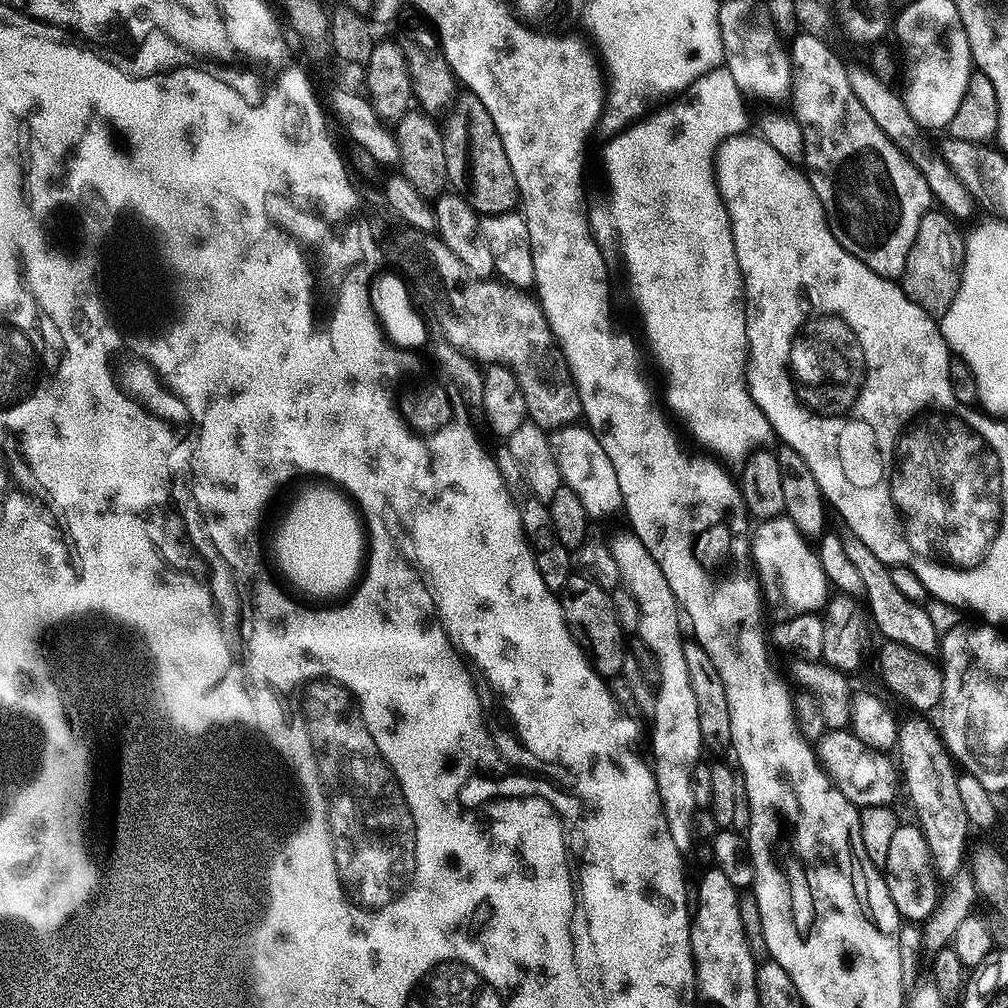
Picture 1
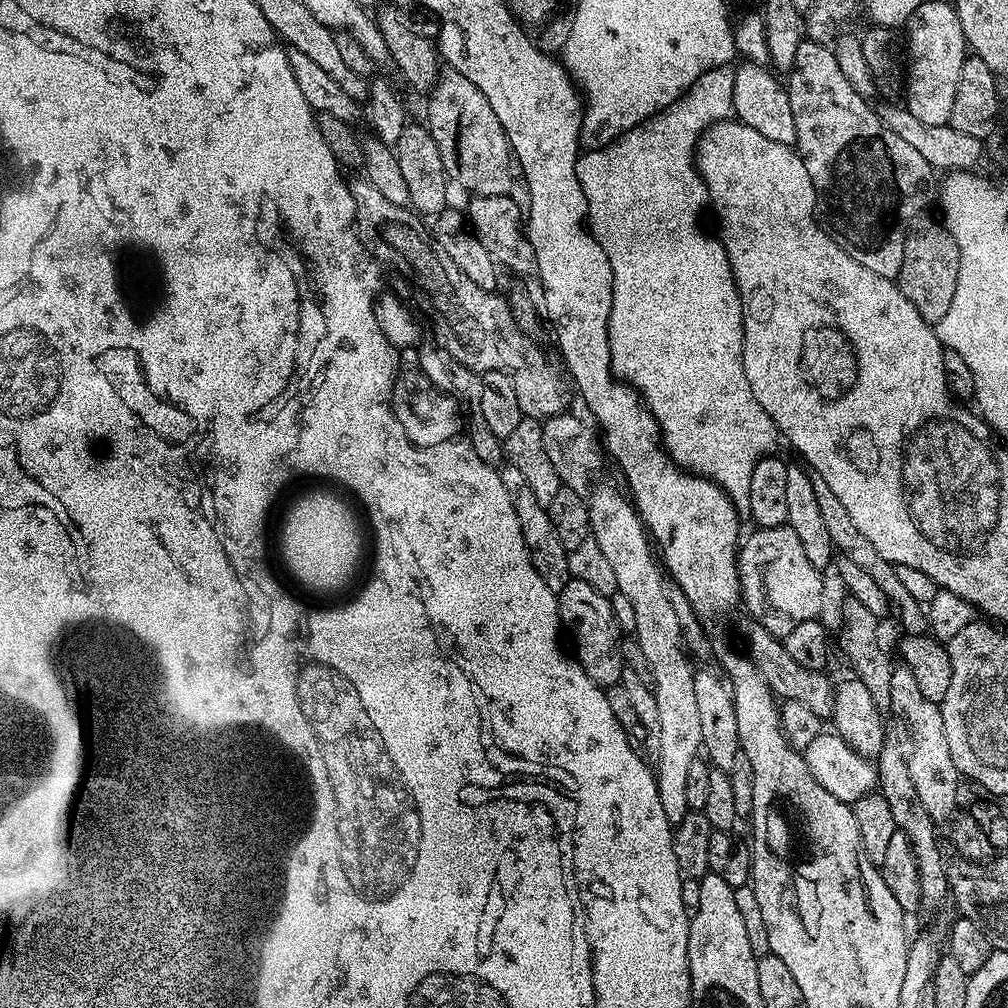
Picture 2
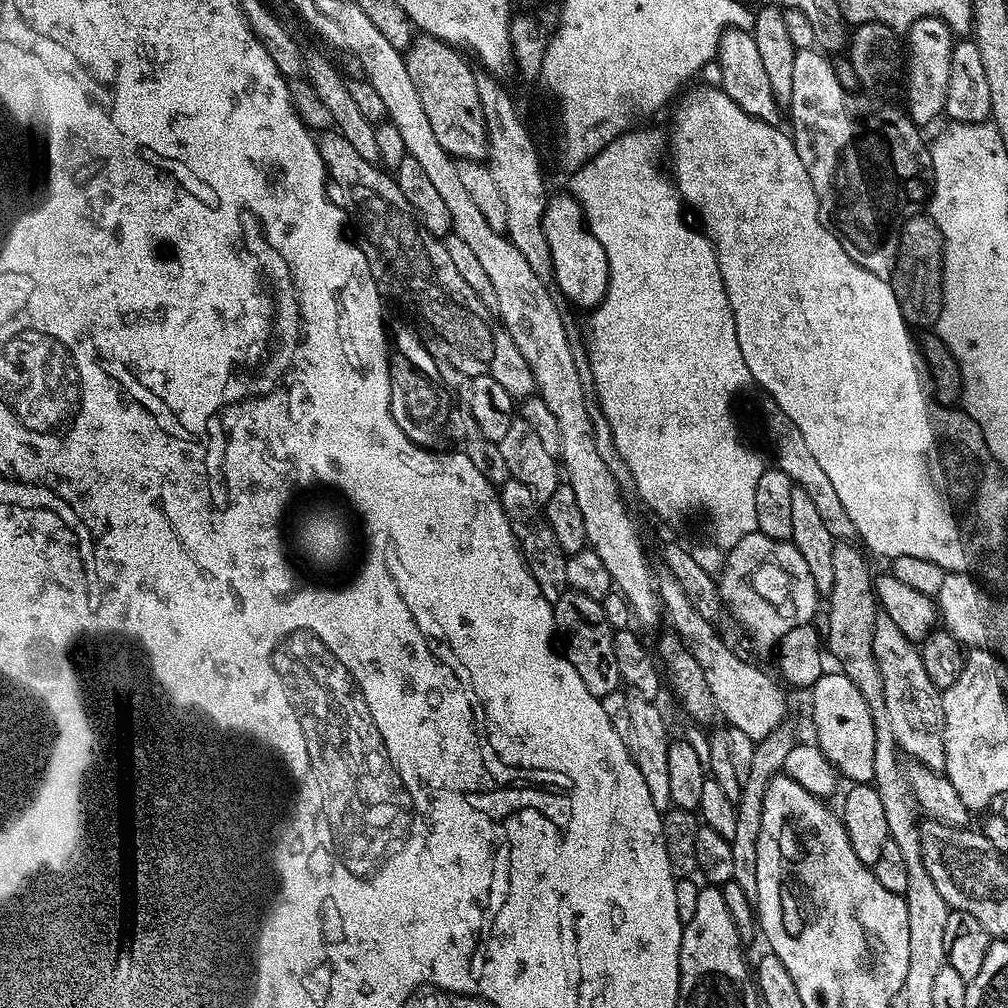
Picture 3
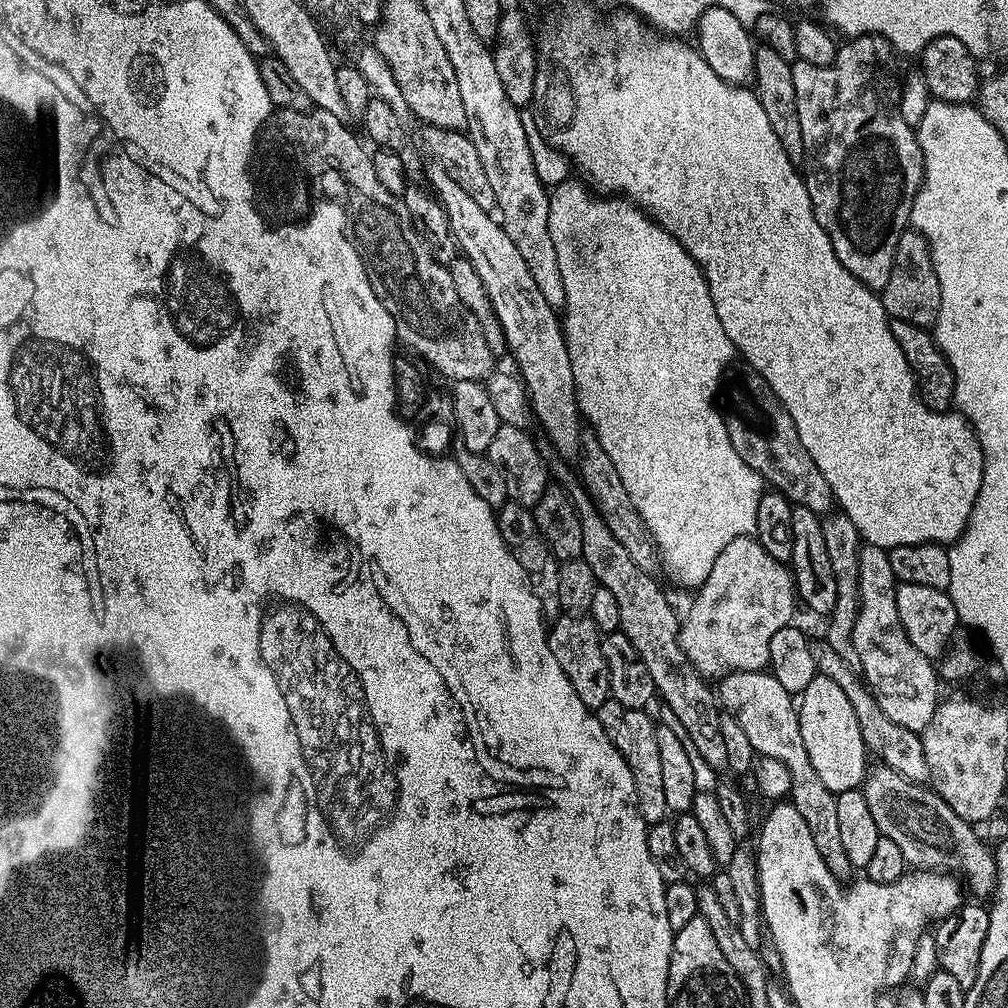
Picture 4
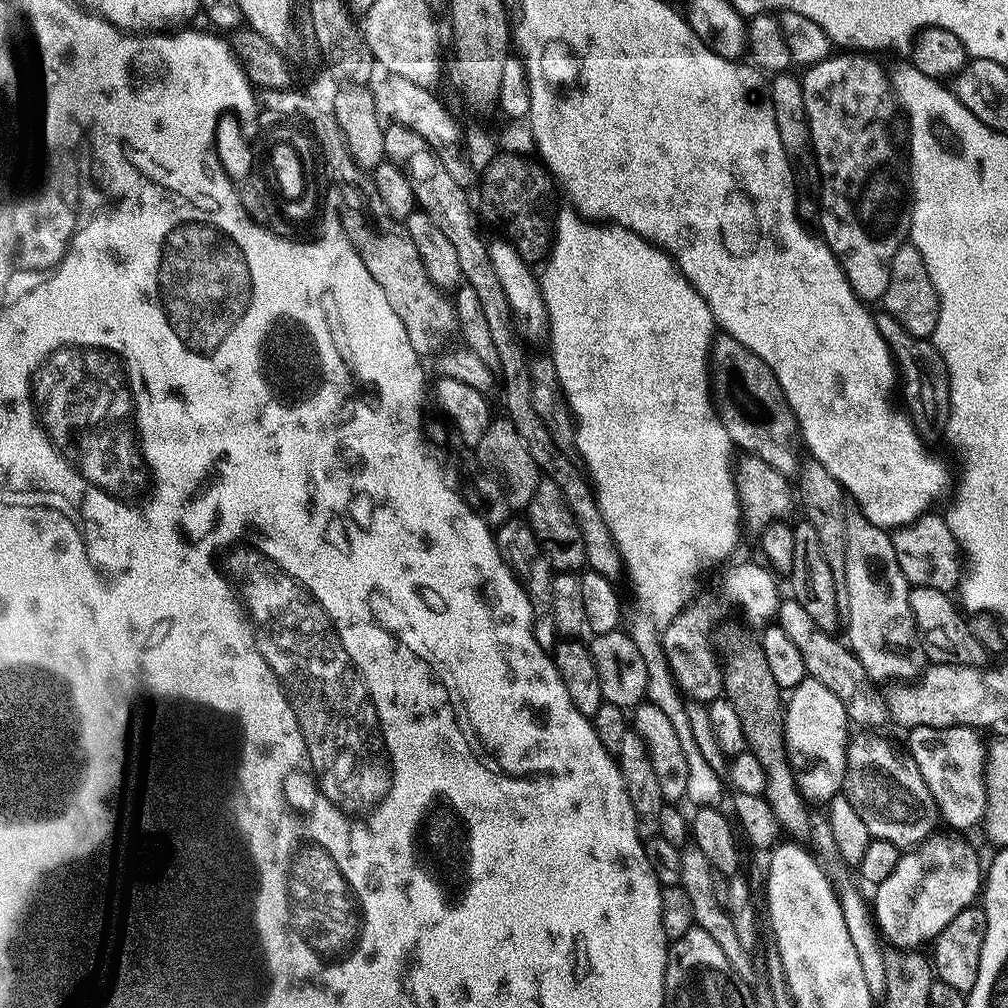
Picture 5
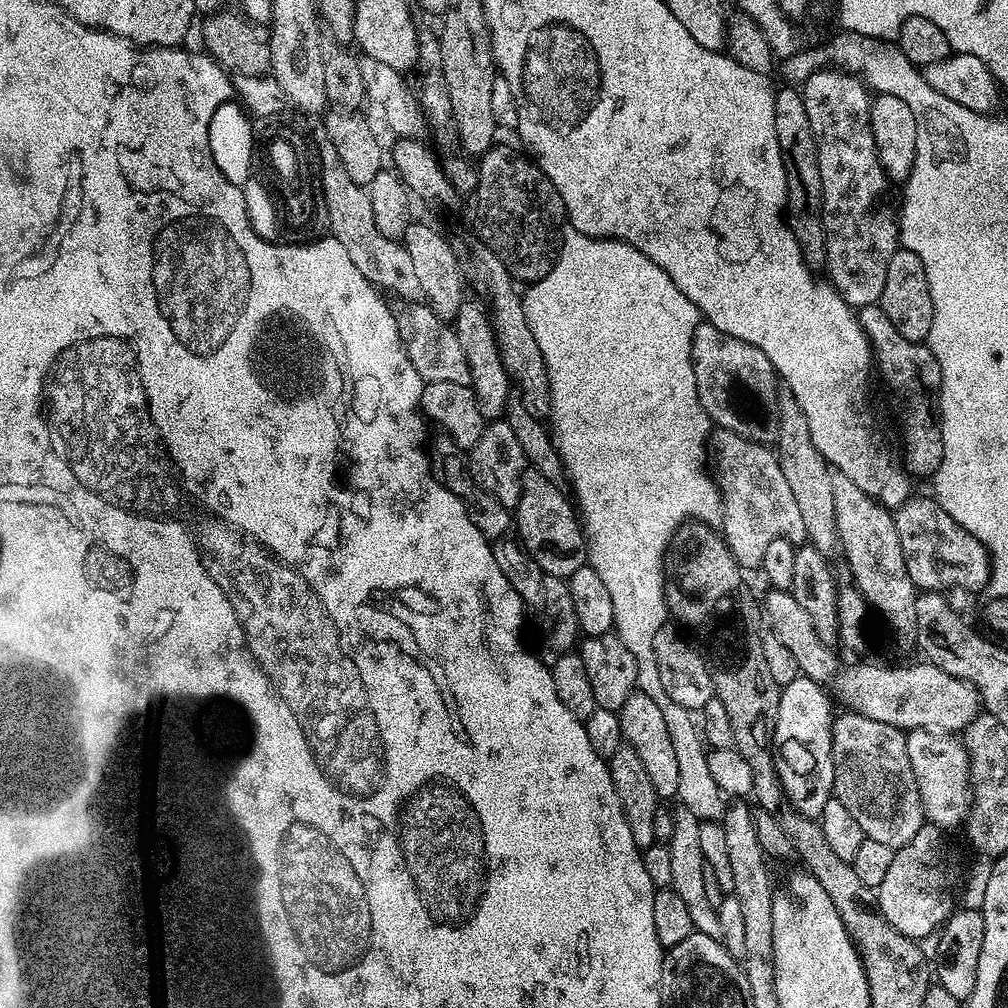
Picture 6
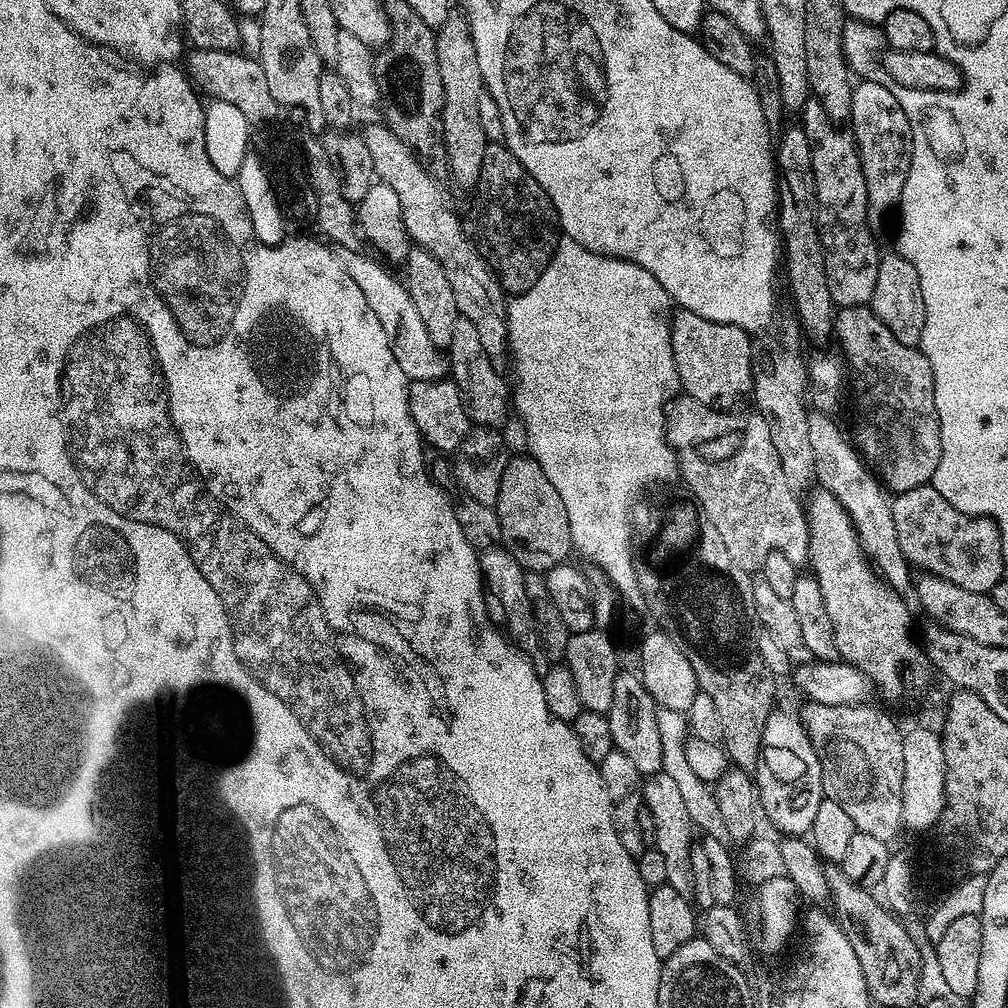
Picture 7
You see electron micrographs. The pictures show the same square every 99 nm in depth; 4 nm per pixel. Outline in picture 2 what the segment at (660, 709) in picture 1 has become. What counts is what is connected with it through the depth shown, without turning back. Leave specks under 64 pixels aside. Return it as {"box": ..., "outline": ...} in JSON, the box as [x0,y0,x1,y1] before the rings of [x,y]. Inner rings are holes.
{"box":[586,484,702,826],"outline":[[[599,484],[586,496],[592,527],[591,539],[598,542],[602,554],[610,562],[614,575],[618,578],[618,592],[626,594],[627,600],[634,606],[634,638],[638,646],[642,646],[648,672],[652,676],[650,688],[655,692],[658,702],[658,730],[654,733],[654,775],[658,798],[662,798],[662,810],[666,818],[675,826],[682,822],[682,818],[686,818],[690,810],[686,802],[686,773],[690,770],[690,762],[697,760],[702,752],[702,729],[694,695],[694,674],[697,669],[691,664],[693,661],[680,639],[674,606],[670,606],[670,598],[666,598],[665,575],[657,557],[656,560],[652,557],[652,548],[648,545],[650,533],[645,528],[640,513],[623,491],[620,493],[608,484]]]}

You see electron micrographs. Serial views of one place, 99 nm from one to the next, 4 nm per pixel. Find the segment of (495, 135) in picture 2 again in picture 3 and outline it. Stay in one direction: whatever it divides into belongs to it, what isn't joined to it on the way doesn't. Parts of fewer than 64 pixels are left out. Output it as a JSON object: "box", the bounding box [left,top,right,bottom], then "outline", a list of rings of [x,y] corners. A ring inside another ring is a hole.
{"box":[404,34,488,161],"outline":[[[427,34],[417,35],[413,39],[412,45],[404,52],[404,61],[406,70],[410,70],[414,90],[418,90],[418,98],[422,101],[422,107],[426,109],[430,126],[438,137],[442,150],[446,150],[448,155],[456,160],[483,161],[488,154],[488,131],[482,114],[482,102],[478,100],[477,75],[472,72],[473,65],[451,44]]]}

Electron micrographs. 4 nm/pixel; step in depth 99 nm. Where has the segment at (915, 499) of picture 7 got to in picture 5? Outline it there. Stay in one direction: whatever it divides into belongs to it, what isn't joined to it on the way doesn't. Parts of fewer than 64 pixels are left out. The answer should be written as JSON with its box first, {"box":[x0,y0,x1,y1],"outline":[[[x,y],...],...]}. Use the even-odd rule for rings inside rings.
{"box":[891,514,962,594],"outline":[[[925,514],[913,524],[905,525],[891,533],[892,545],[894,546],[894,558],[898,558],[898,566],[902,566],[902,574],[906,574],[909,585],[918,588],[933,588],[949,594],[957,591],[962,575],[962,553],[956,545],[954,534],[948,528],[948,521],[943,515],[932,516]]]}

